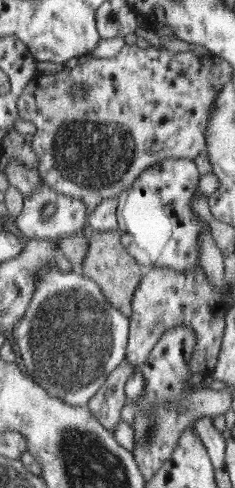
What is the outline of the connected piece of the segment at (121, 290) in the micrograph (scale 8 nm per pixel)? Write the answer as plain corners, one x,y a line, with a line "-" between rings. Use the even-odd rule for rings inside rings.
117,229
108,232
94,231
91,234
88,251
82,261
80,272
89,279
96,280
113,307
124,312
126,316
132,317
132,299
135,297
137,286
140,285
144,277
145,270
124,249

